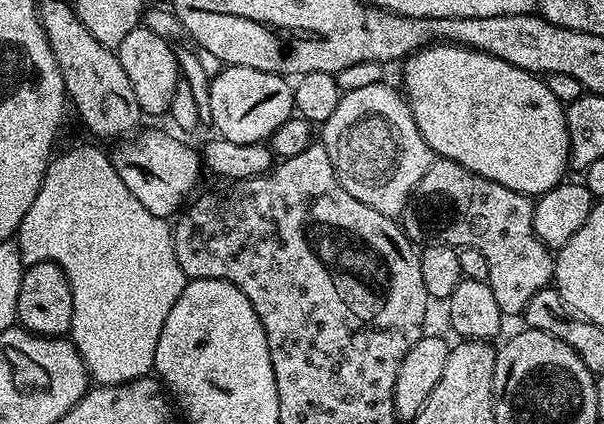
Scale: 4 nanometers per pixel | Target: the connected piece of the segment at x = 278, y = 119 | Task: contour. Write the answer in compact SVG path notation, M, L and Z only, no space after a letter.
M225 65L220 75L212 78L210 88L211 125L219 137L234 144L250 144L271 139L287 118L293 117L292 86L287 77L249 66Z

